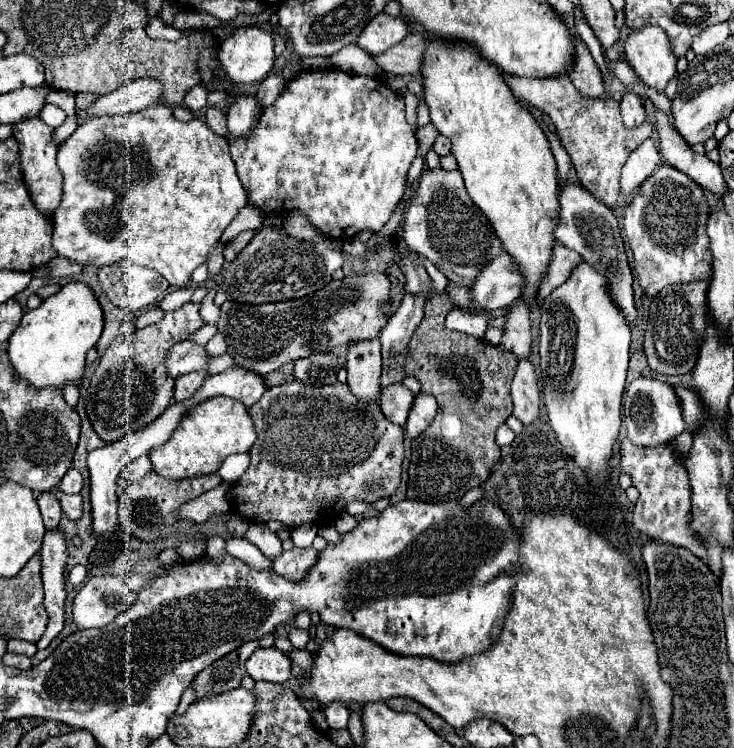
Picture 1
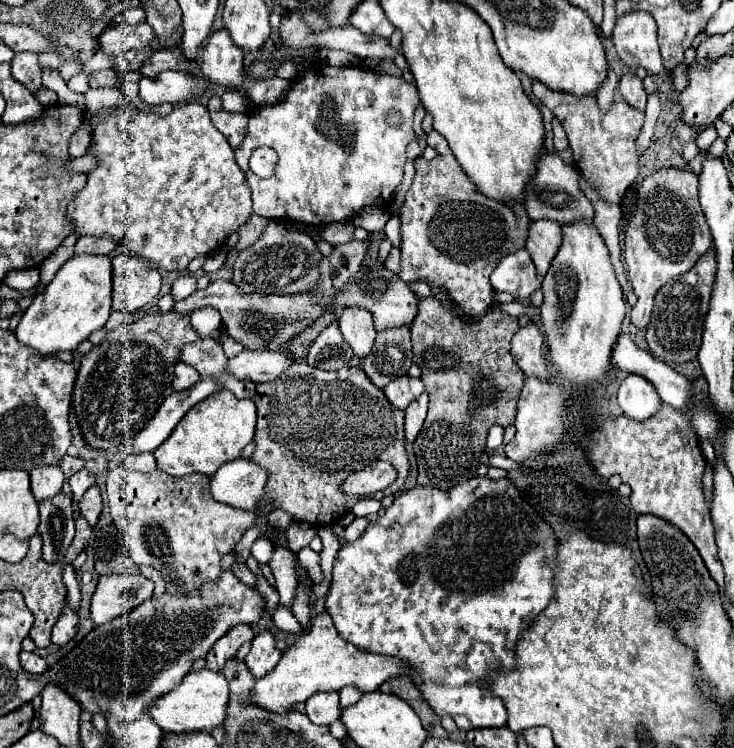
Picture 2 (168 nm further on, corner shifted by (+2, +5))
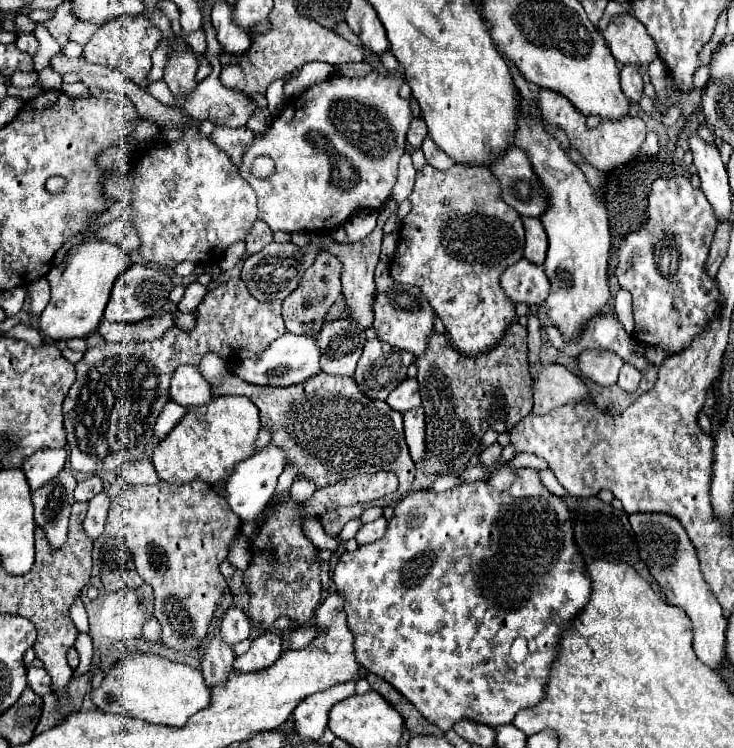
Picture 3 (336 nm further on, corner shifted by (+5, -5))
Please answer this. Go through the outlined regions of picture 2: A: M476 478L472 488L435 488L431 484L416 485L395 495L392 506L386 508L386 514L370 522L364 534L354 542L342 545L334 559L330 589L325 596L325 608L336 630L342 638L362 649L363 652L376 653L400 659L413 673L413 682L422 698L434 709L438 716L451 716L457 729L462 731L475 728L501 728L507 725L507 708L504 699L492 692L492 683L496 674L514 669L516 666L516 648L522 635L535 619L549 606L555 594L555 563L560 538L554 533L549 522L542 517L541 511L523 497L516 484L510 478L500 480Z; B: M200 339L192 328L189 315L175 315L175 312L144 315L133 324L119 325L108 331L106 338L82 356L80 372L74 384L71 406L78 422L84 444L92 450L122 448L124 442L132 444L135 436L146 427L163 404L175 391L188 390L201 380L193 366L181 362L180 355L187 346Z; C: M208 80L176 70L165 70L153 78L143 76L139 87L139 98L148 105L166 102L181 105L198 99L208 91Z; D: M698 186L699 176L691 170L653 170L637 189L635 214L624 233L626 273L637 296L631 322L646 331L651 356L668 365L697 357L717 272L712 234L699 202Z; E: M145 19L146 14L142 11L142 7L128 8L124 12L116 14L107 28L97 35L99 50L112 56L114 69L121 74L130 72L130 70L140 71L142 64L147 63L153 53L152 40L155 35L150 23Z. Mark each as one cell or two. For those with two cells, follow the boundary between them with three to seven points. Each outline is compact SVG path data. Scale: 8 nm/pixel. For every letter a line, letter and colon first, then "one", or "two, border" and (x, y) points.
A: one
B: two, border (180, 360), (173, 370), (172, 387), (175, 390)
C: one
D: two, border (711, 245), (684, 274), (671, 279), (656, 293), (652, 302), (652, 313), (646, 331)
E: two, border (144, 21), (127, 22), (110, 24)

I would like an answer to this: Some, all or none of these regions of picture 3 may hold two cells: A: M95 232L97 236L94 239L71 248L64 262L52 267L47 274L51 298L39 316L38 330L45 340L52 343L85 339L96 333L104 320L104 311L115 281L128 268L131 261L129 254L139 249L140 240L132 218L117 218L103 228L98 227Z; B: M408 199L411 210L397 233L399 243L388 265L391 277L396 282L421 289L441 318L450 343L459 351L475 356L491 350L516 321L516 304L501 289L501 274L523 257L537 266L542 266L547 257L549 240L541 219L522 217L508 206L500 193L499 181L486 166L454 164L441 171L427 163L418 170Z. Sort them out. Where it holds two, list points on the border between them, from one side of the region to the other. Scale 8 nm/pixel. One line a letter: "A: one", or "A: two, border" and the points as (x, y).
A: two, border (94, 239), (115, 243), (128, 255)
B: two, border (523, 217), (522, 223), (525, 238), (523, 256)

